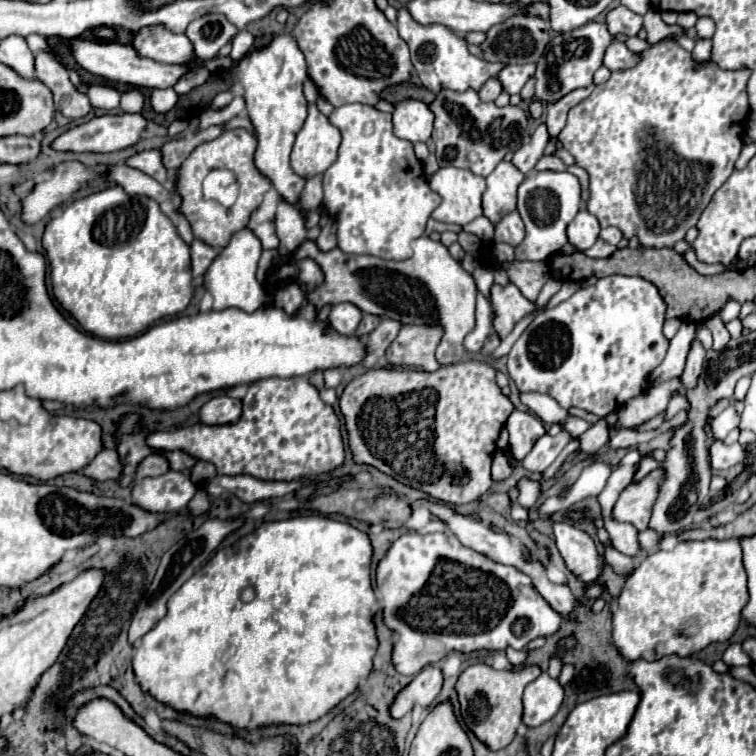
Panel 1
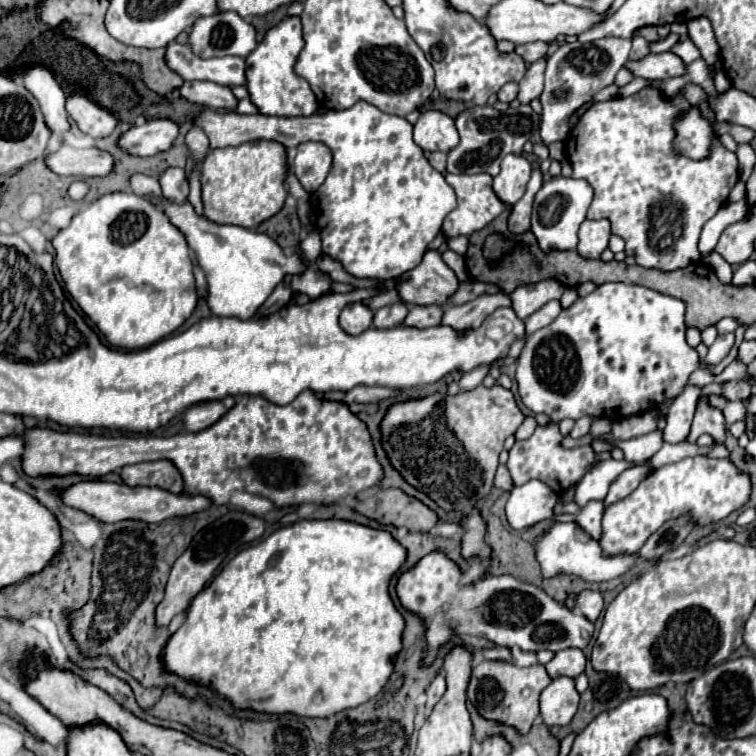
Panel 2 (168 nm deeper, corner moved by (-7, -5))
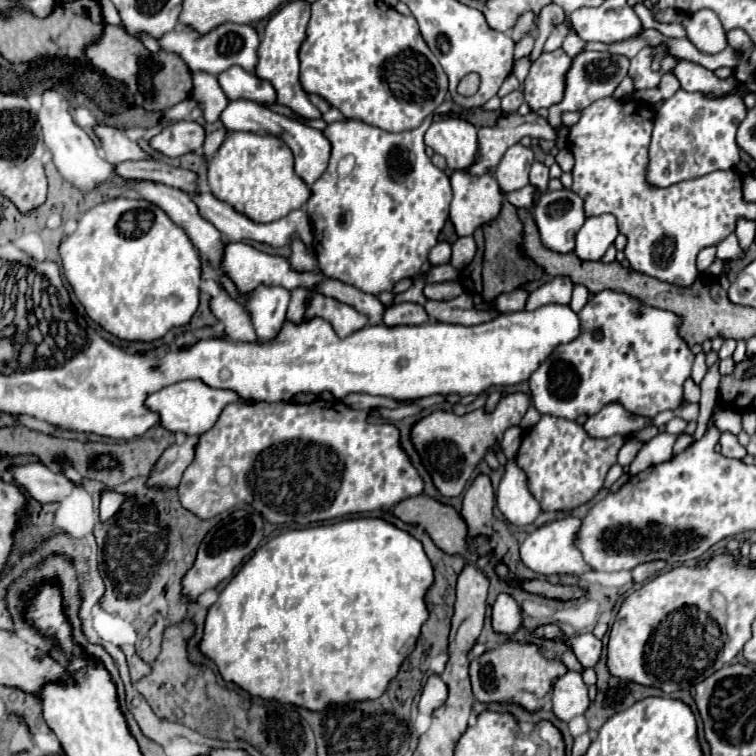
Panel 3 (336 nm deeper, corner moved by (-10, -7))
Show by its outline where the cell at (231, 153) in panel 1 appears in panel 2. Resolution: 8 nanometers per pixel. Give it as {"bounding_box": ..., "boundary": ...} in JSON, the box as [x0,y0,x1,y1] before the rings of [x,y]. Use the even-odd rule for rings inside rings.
{"bounding_box":[202,139,286,229],"boundary":[[[256,139],[236,147],[214,149],[202,161],[202,203],[204,215],[216,223],[256,229],[262,221],[276,215],[286,199],[286,149],[276,141]]]}

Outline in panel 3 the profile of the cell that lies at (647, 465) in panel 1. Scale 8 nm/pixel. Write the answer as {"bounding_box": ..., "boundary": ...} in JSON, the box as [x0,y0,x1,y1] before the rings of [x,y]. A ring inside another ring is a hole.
{"bounding_box":[721,433,747,459],"boundary":[[[723,433],[721,435],[721,453],[725,457],[733,457],[733,459],[743,459],[747,455],[745,447],[739,445],[739,441],[733,433]]]}

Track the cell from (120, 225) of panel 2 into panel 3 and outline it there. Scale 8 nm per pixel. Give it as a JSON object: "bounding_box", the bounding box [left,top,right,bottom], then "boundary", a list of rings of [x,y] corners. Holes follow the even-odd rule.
{"bounding_box":[59,197,201,341],"boundary":[[[117,197],[89,209],[73,235],[65,237],[59,247],[63,273],[71,283],[77,299],[85,307],[87,315],[99,323],[105,331],[125,341],[155,341],[169,329],[189,323],[199,305],[201,285],[201,259],[189,237],[177,227],[167,213],[159,207],[139,201]]]}

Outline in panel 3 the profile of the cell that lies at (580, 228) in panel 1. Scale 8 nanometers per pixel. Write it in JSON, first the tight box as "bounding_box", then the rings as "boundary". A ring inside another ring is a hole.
{"bounding_box":[575,213,619,261],"boundary":[[[603,213],[597,217],[587,217],[583,227],[577,233],[577,247],[575,253],[579,259],[585,261],[599,261],[607,247],[619,235],[617,221],[611,213]]]}

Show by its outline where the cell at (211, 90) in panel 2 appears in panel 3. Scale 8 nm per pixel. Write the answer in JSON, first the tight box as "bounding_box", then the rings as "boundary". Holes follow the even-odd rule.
{"bounding_box":[221,101,331,185],"boundary":[[[229,101],[229,107],[221,113],[221,121],[227,129],[231,131],[249,131],[249,133],[269,133],[269,135],[275,135],[279,139],[283,139],[293,157],[295,157],[295,173],[307,183],[307,185],[313,185],[321,175],[323,171],[327,169],[327,163],[329,163],[329,155],[331,155],[331,143],[329,139],[323,135],[323,131],[319,129],[313,129],[309,125],[303,125],[299,121],[293,121],[289,117],[283,117],[279,113],[273,113],[271,109],[267,107],[261,107],[253,101]]]}

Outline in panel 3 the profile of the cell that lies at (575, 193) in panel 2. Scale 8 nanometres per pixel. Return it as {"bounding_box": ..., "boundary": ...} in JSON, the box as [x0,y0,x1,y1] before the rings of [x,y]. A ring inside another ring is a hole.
{"bounding_box":[533,191,585,254],"boundary":[[[547,191],[539,199],[533,217],[543,247],[562,254],[575,249],[575,235],[585,221],[585,211],[583,201],[573,191]]]}

